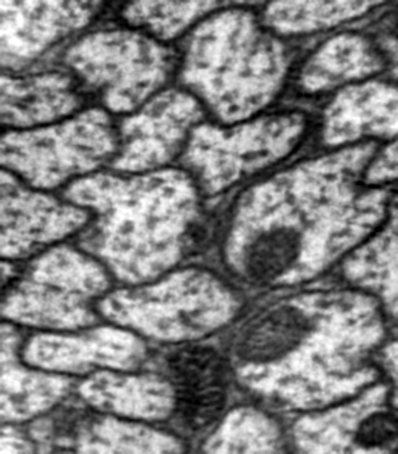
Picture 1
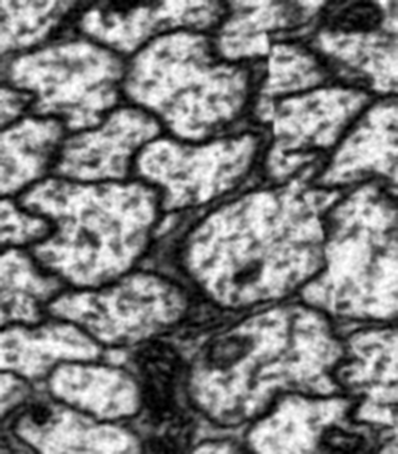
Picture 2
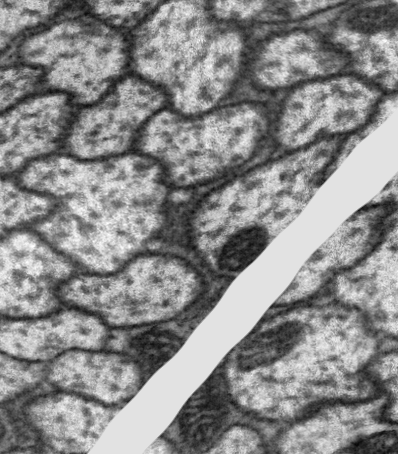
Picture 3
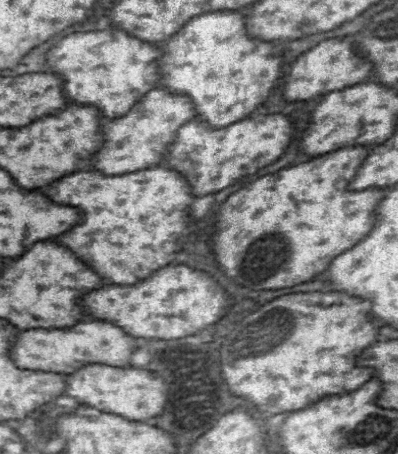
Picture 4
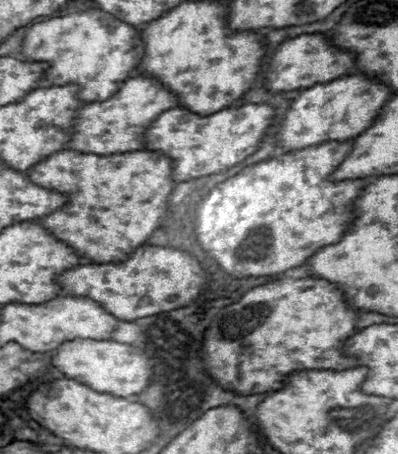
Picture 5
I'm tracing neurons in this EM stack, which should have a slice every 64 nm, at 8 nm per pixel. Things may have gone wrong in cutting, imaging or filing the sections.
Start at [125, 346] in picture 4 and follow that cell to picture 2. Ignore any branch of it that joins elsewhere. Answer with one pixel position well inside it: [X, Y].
[29, 351]

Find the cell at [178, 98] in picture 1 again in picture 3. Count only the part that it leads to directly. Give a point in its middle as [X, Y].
[107, 129]

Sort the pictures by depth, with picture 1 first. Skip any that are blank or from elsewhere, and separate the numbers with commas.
1, 4, 3, 5, 2

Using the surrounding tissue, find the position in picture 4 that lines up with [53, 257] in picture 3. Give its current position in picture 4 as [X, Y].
[65, 267]

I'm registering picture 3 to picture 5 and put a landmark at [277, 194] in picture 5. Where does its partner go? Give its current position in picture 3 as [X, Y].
[262, 202]

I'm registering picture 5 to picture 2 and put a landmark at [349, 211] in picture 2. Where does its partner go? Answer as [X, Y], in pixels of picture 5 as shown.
[357, 206]

